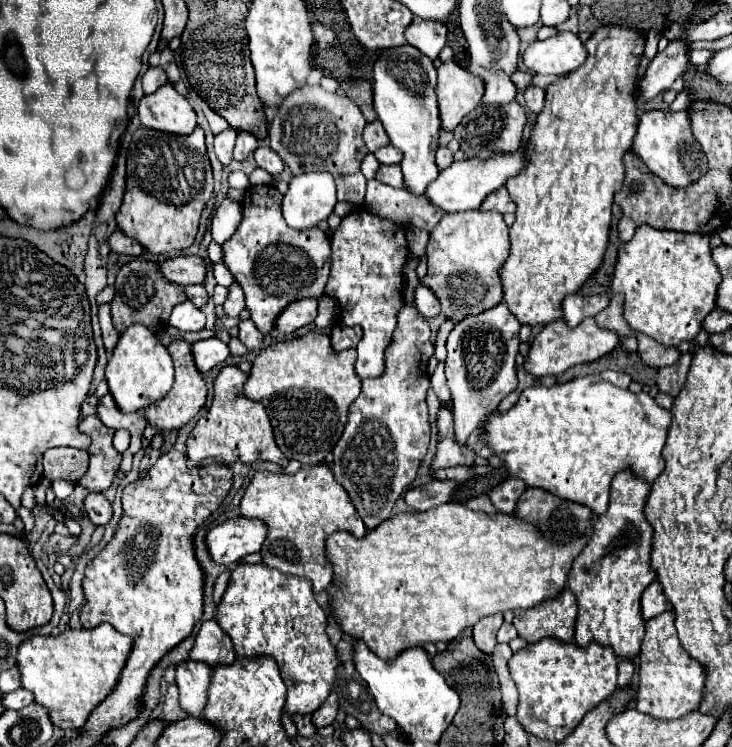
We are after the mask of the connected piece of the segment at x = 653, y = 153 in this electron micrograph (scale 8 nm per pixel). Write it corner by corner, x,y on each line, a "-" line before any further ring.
670,110
644,112
638,124
638,134
634,138
632,150
648,166
650,172
654,172
672,188
686,188
688,184
698,182
708,170
706,154
702,152
700,144
690,132
690,120
686,112
674,112
674,114

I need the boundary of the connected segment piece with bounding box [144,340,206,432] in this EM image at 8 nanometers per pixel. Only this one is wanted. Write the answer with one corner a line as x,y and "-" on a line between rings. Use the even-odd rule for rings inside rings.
176,340
168,346
168,352
174,360
174,368
176,368
176,380
172,384
172,390
162,398
158,400
156,404
150,404
146,410
144,410
144,418
148,420
148,424
152,428
156,428
158,432
180,432
184,426
190,424
190,420
198,414
198,410
204,406
206,402
206,384
204,384
204,378
202,374
196,370
194,366
194,360
192,360
192,350
190,350
190,344
188,342
182,342
182,340

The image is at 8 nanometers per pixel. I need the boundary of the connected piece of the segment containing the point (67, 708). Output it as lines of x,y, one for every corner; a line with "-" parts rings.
110,624
92,630
66,630
58,636
32,636
18,648
22,688
34,692
34,702
50,708
50,722
64,730
86,724
88,714
116,686
120,670
130,654
132,638
116,632

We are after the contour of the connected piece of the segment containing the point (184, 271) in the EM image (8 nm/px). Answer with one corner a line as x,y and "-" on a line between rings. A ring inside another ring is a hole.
178,256
158,262
162,276
174,284
200,284
206,276
206,264
200,256

